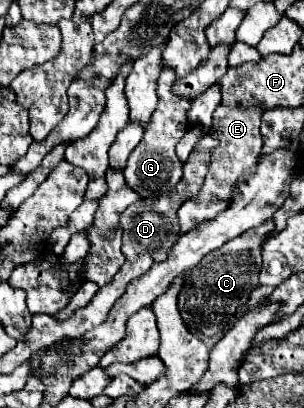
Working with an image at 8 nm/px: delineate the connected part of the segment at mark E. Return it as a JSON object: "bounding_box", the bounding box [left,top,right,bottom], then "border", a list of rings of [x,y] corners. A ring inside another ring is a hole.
{"bounding_box":[177,105,261,233],"border":[[[219,105],[213,113],[213,125],[209,135],[213,139],[219,141],[219,145],[215,149],[211,149],[211,163],[209,163],[209,171],[205,177],[205,183],[199,191],[199,195],[187,199],[187,203],[183,203],[177,211],[179,215],[179,225],[181,225],[181,233],[189,231],[195,223],[201,223],[203,219],[213,219],[219,211],[227,209],[229,201],[231,201],[231,189],[235,187],[239,177],[249,177],[255,171],[255,163],[257,157],[261,153],[261,133],[259,133],[259,123],[261,123],[261,107],[223,107]]]}

